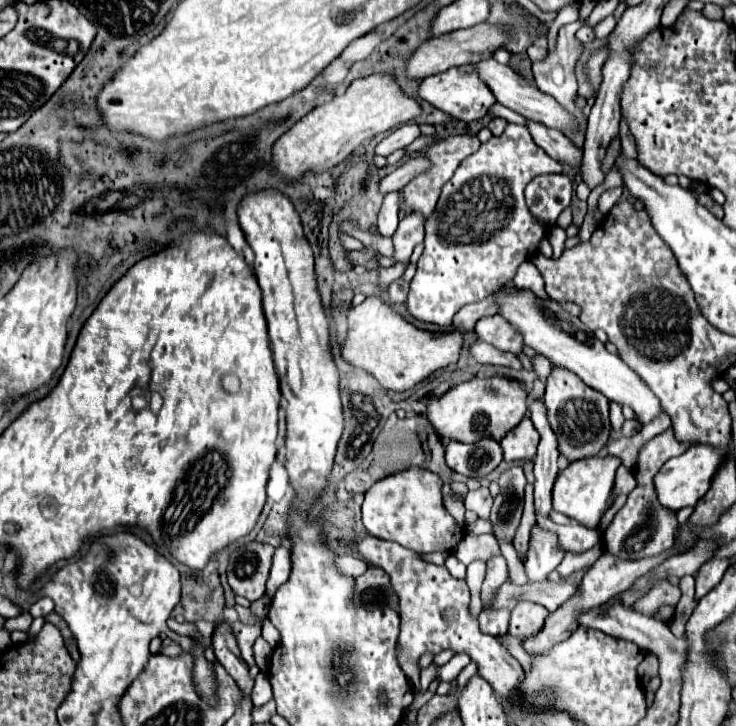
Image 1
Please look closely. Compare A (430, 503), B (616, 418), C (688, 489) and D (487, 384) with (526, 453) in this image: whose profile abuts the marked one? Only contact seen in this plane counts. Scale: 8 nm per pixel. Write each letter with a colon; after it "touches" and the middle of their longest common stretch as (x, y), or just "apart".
A: apart
B: apart
C: apart
D: touches (512, 428)

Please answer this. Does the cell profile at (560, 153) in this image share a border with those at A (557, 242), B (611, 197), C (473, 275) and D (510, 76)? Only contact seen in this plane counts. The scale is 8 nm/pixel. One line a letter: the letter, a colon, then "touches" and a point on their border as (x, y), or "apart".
A: apart
B: apart
C: touches (541, 147)
D: touches (545, 125)

